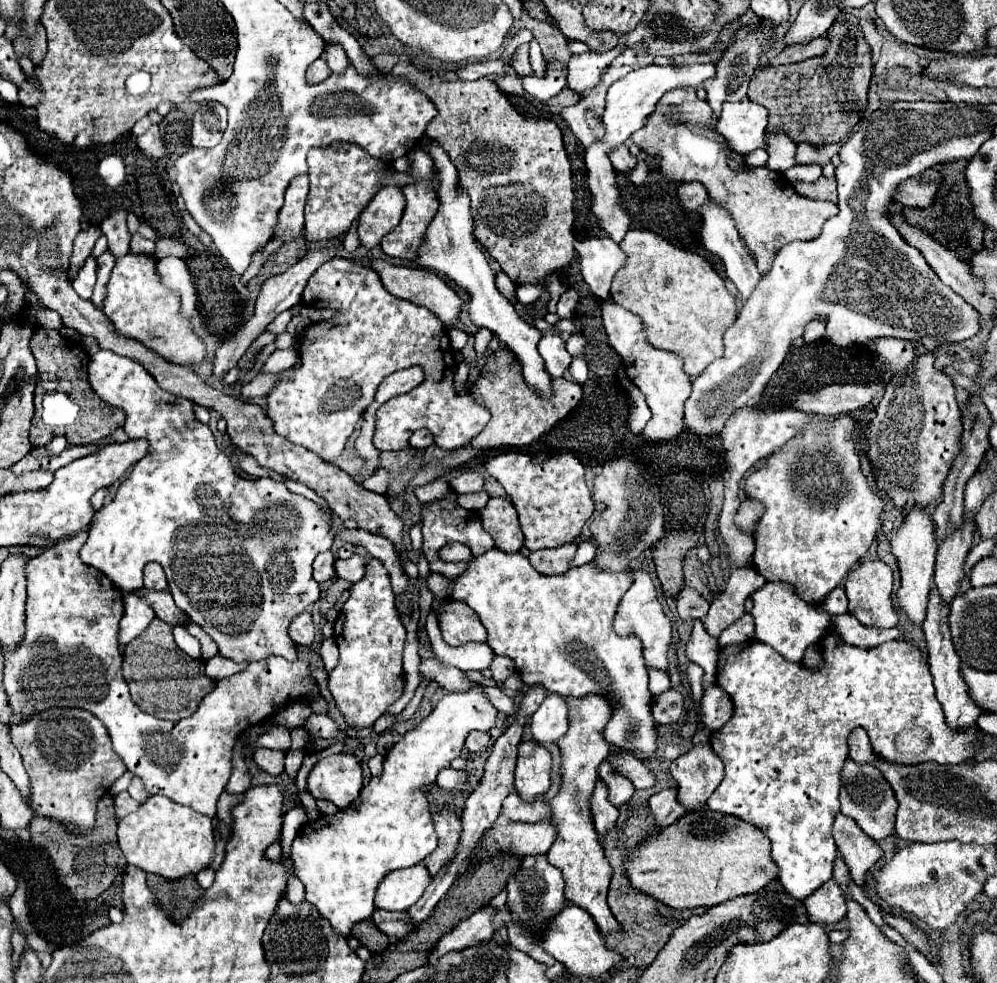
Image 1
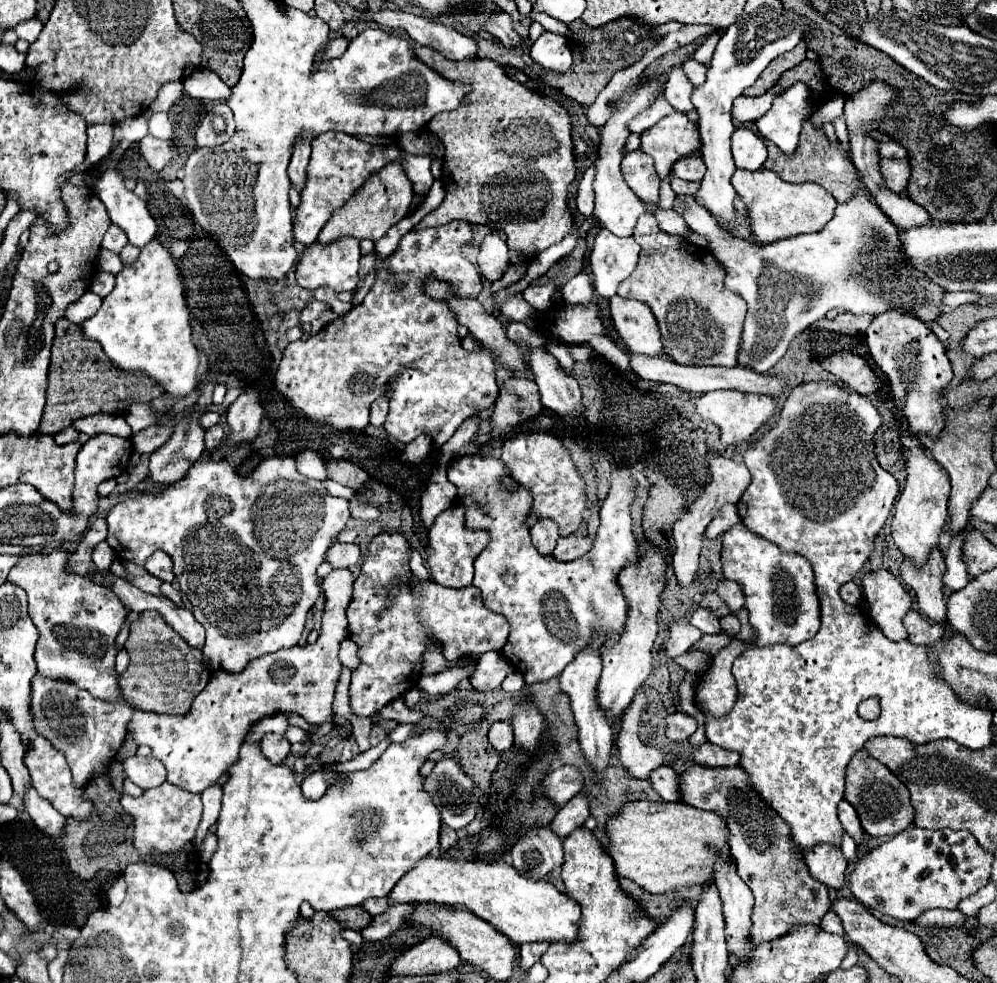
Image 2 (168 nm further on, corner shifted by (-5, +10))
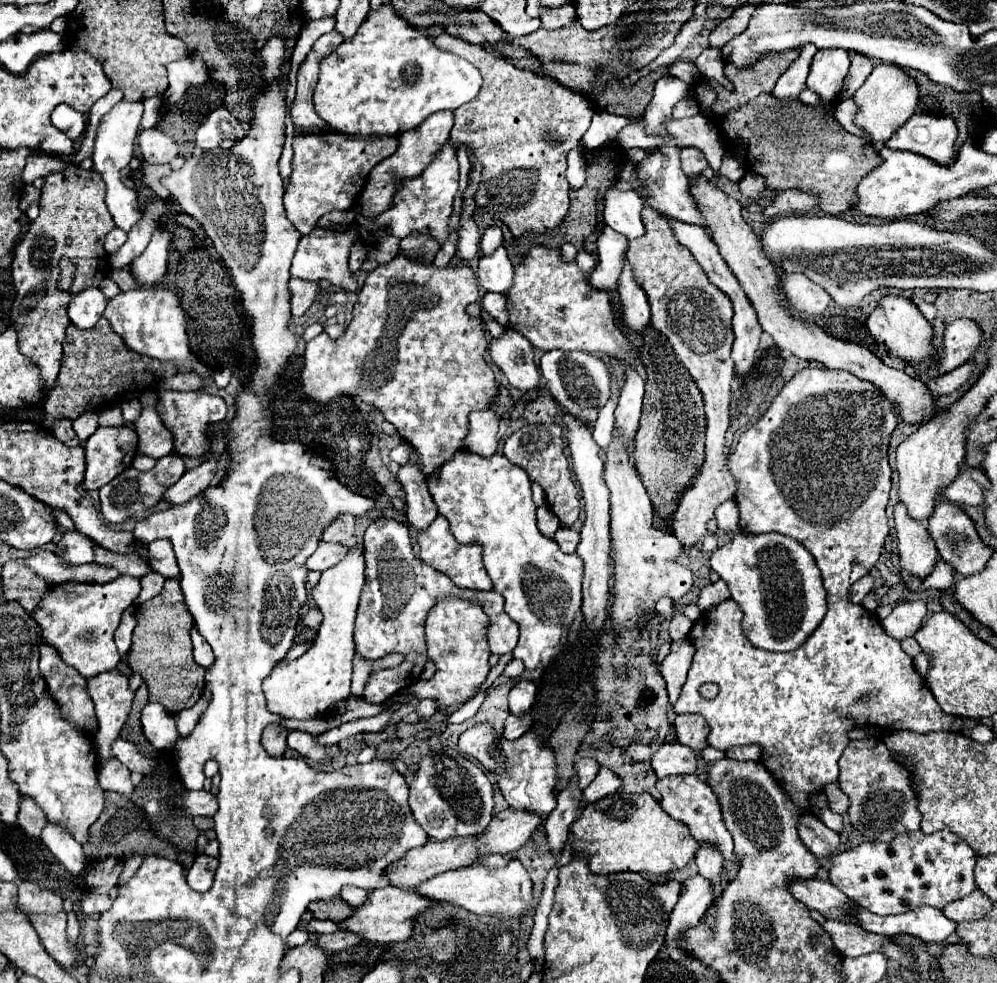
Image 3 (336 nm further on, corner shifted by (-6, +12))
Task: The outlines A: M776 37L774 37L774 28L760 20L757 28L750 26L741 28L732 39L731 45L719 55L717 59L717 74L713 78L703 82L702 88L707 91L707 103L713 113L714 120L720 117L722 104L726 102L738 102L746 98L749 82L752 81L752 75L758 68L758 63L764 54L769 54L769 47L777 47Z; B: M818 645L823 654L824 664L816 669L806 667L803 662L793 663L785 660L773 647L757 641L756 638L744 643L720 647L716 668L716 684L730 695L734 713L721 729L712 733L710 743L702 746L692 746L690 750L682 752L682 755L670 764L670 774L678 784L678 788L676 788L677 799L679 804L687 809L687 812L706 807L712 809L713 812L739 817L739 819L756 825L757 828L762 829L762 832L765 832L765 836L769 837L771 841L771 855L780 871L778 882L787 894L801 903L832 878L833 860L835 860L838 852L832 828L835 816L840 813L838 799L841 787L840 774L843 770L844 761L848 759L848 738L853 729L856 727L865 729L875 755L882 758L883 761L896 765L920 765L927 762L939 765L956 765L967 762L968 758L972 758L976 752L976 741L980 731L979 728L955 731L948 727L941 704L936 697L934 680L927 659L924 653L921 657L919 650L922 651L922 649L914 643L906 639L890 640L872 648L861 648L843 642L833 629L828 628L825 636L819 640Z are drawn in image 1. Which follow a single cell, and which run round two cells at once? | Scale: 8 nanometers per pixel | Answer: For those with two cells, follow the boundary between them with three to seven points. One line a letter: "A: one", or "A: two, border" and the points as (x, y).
A: one
B: two, border (709, 743), (722, 763), (723, 775), (706, 800), (706, 806)

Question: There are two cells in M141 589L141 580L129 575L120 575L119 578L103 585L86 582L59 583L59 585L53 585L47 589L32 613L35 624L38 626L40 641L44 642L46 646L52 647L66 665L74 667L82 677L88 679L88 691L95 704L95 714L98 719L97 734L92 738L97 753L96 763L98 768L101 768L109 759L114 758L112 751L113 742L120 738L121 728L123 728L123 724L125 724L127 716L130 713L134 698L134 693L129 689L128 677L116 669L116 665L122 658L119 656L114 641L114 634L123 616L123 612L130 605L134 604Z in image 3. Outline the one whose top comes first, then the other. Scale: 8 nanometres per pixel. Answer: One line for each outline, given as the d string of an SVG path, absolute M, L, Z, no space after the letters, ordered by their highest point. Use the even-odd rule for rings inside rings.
M120 575L103 585L67 582L50 586L32 613L40 641L52 647L66 665L77 669L85 679L91 680L92 677L116 669L122 658L114 634L123 612L134 604L141 589L141 580L129 575Z
M111 669L109 672L99 674L87 681L89 695L95 704L95 714L98 719L98 730L92 738L97 753L97 765L101 768L106 761L113 759L112 746L116 739L120 738L120 731L130 713L134 693L130 691L129 679L118 669Z

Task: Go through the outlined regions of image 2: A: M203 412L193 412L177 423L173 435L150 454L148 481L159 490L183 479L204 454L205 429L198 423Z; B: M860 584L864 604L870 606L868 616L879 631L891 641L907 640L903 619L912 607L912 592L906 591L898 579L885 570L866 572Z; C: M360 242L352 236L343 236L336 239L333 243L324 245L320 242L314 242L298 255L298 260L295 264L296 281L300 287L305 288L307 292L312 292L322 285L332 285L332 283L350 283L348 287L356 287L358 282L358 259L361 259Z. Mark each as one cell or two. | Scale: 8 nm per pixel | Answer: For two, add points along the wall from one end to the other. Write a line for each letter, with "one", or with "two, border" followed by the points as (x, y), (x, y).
A: one
B: one
C: one

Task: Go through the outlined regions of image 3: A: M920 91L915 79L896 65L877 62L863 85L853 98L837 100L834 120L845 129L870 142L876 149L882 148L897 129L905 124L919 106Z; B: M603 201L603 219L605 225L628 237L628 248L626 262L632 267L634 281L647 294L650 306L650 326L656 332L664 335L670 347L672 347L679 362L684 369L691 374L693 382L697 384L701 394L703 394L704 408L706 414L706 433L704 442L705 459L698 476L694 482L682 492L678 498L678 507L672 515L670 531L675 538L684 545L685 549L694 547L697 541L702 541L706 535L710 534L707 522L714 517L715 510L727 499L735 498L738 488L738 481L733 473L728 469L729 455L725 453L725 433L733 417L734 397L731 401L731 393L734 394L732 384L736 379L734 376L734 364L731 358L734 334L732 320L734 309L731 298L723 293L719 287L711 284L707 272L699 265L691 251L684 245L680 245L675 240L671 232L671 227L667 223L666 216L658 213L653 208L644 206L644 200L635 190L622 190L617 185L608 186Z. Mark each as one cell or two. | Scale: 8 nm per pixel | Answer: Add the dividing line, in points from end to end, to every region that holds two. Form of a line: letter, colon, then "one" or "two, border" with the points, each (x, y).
A: two, border (853, 98), (855, 112), (852, 121), (865, 133), (870, 141)
B: two, border (645, 207), (640, 215), (644, 232), (637, 238), (628, 241)

